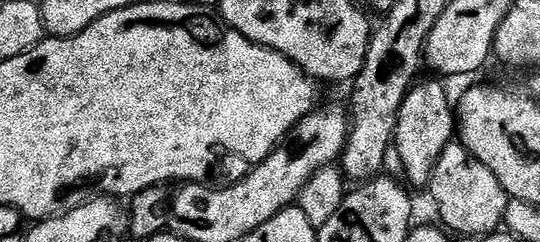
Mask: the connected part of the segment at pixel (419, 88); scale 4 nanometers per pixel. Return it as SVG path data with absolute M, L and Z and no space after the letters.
M440 79L432 80L436 81L421 80L413 84L396 116L394 156L402 159L402 177L409 186L431 186L434 167L438 167L442 151L446 151L446 147L453 144L458 133L454 105L453 102L448 102L448 93L443 85L445 82Z

